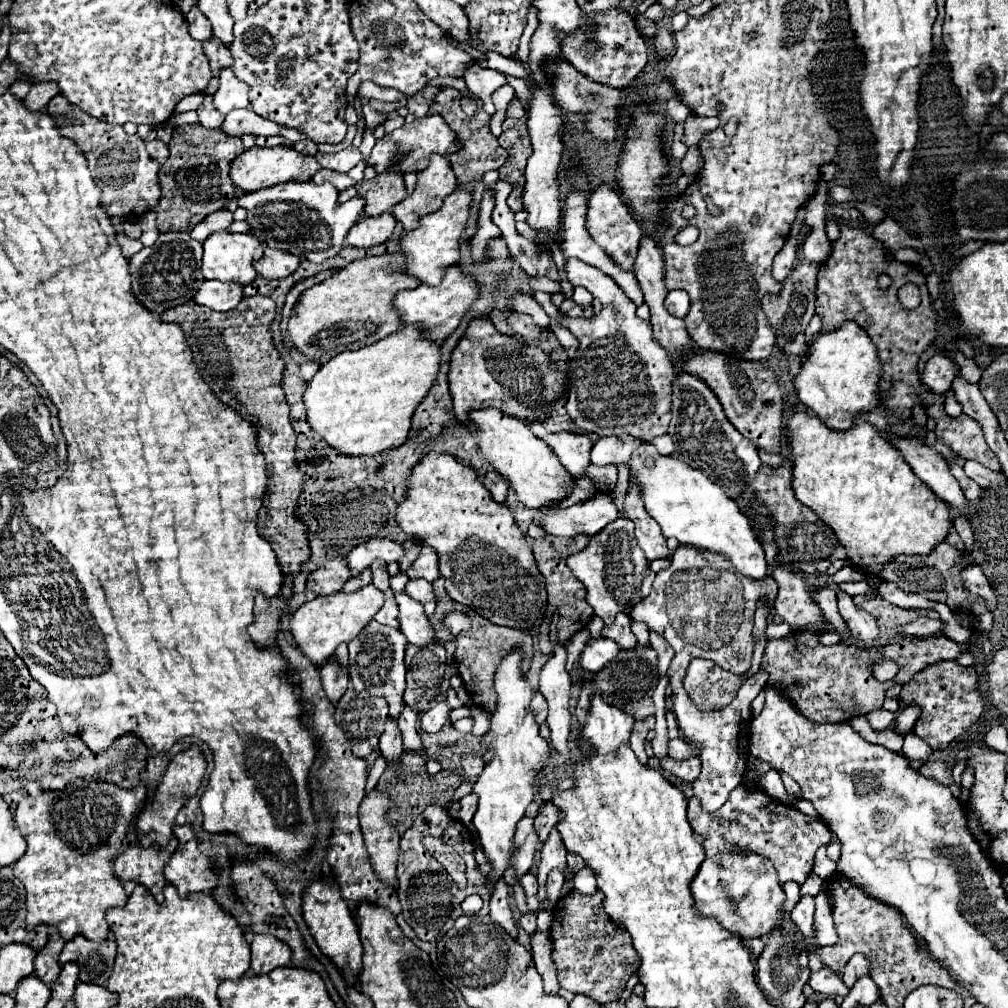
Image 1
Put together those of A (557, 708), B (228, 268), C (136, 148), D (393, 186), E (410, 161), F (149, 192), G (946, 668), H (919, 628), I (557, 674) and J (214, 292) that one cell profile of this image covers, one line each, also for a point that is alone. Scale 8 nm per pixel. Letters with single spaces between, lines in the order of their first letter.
A I
B
C F
D
E
G
H
J

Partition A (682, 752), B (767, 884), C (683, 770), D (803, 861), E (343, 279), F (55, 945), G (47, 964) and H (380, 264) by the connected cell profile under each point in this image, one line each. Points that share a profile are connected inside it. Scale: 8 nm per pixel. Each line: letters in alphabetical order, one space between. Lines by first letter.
A
B
C
D
E H
F G

